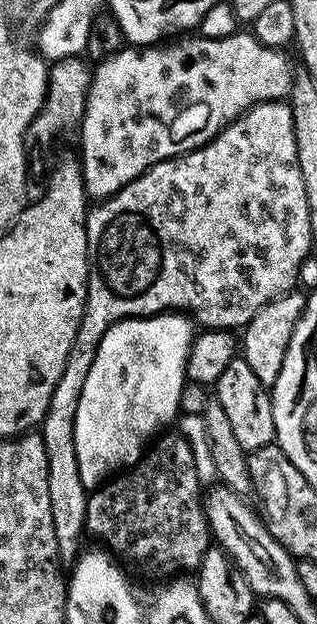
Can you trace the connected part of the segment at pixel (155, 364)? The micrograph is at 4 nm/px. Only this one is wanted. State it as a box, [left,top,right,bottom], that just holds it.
[75,310,197,490]

